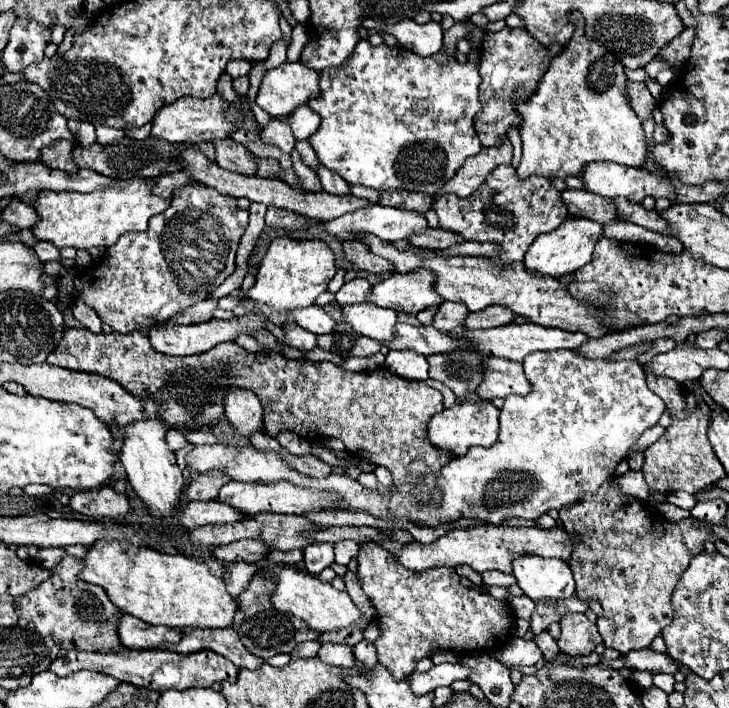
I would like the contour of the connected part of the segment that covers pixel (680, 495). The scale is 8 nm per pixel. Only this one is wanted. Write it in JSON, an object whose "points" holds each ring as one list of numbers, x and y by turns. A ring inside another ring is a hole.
{"points":[[684,491,669,494,667,501,686,510,691,510,697,503,697,499,694,495]]}

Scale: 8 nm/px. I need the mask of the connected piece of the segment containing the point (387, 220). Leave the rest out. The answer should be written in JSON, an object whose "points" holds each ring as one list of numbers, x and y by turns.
{"points":[[374,204,330,220,324,224,324,228,328,234,340,240,348,240,360,232,370,232,380,240,396,242,408,240,412,234,422,234,424,230,428,230,428,222,424,214]]}

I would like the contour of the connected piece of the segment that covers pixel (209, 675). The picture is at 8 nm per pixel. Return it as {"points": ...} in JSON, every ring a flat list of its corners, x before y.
{"points":[[62,650,58,658,50,664,50,670,58,676,68,676,76,670,96,670,108,674,112,678,120,678,120,682,130,682,138,688,148,688,156,692,166,692,170,688,186,690,186,688,210,688,214,682,236,682,238,668,224,656,218,656,212,650,198,650,192,654,178,654,170,650,128,650,128,654,102,654,102,652,68,652]]}

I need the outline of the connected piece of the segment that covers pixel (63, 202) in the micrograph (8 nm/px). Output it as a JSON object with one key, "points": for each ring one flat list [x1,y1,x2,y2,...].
{"points":[[144,178,118,180,114,188,82,194,82,192,38,192,34,208,40,216,32,234,36,240,52,242,56,248,72,246,76,250,88,248,110,248,126,232,144,232,148,220,154,214,164,212,170,206,170,200,162,200,152,194,152,184]]}

